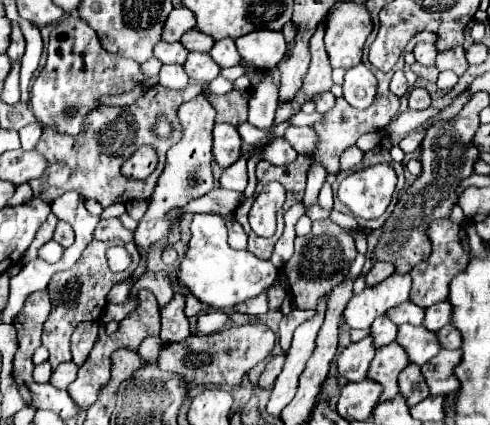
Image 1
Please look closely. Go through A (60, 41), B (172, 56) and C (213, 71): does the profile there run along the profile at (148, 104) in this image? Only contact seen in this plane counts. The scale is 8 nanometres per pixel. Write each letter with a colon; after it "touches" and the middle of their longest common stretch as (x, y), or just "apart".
A: touches (76, 134)
B: apart
C: touches (198, 82)

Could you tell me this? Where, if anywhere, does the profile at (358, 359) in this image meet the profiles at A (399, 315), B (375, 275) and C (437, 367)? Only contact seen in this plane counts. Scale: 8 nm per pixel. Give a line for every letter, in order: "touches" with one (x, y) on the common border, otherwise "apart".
A: apart
B: apart
C: apart

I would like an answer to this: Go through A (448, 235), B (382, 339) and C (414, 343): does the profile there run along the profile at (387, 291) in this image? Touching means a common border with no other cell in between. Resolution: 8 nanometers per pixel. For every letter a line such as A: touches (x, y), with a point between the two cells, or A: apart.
A: touches (411, 285)
B: touches (375, 319)
C: apart

